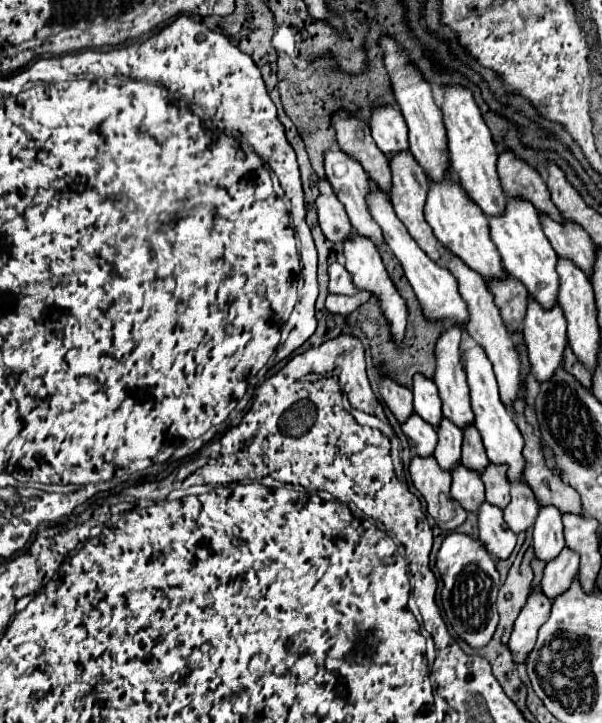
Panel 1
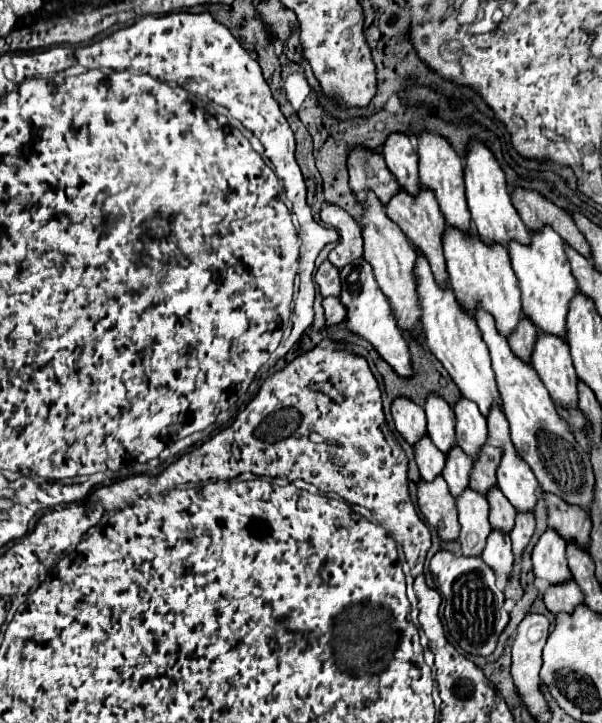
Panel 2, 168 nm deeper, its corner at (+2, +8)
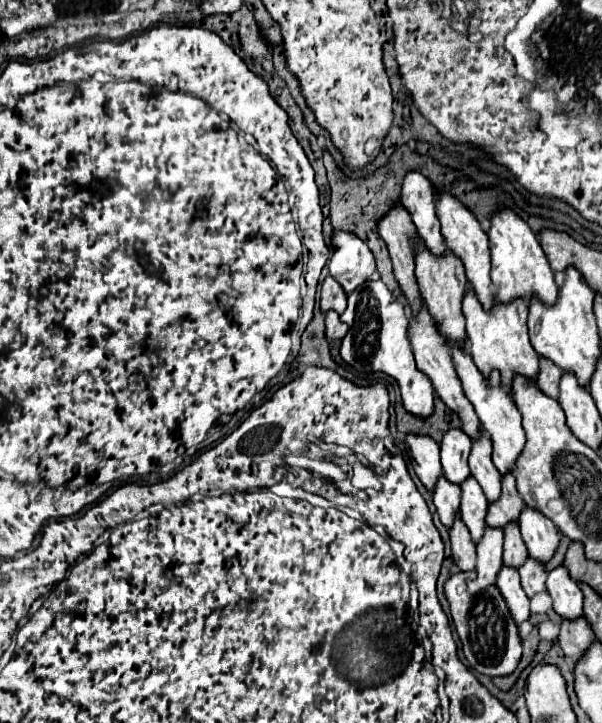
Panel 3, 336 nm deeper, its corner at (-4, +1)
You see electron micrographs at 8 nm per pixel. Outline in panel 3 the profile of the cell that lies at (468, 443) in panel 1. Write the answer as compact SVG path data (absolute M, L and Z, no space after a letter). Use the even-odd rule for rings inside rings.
M507 473L503 477L503 491L495 505L489 505L487 525L505 529L509 523L519 523L519 515L523 511L523 499L515 487L515 475Z

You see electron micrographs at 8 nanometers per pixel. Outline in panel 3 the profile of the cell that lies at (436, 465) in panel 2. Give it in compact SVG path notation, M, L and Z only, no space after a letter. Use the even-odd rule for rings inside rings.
M441 477L433 493L433 503L437 507L441 523L451 529L461 509L461 489L457 485L451 485L445 477Z

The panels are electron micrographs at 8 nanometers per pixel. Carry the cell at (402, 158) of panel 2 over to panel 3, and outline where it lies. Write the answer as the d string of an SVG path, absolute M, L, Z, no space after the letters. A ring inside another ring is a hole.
M411 171L405 175L403 181L403 193L401 193L401 205L409 211L411 221L417 227L417 233L423 241L423 245L433 255L443 255L447 251L441 225L435 213L435 191L427 177L423 177L417 171Z

